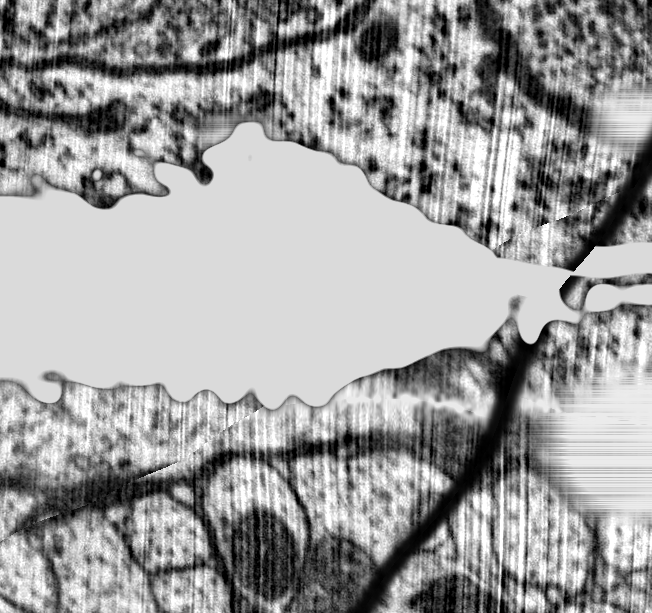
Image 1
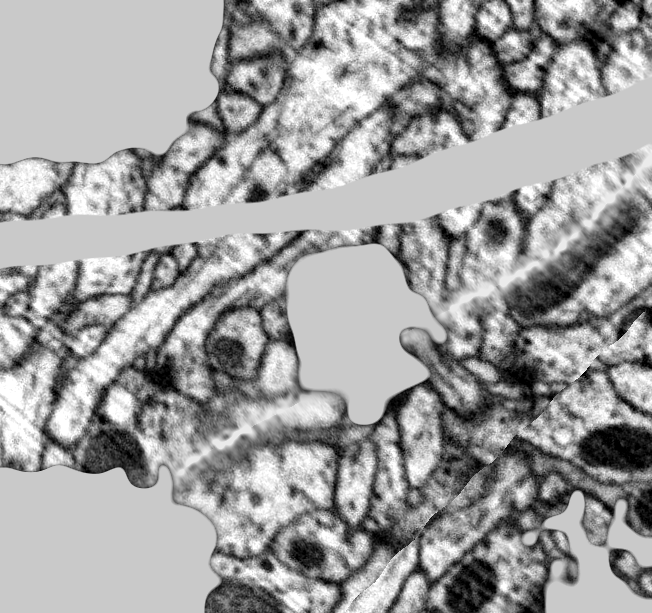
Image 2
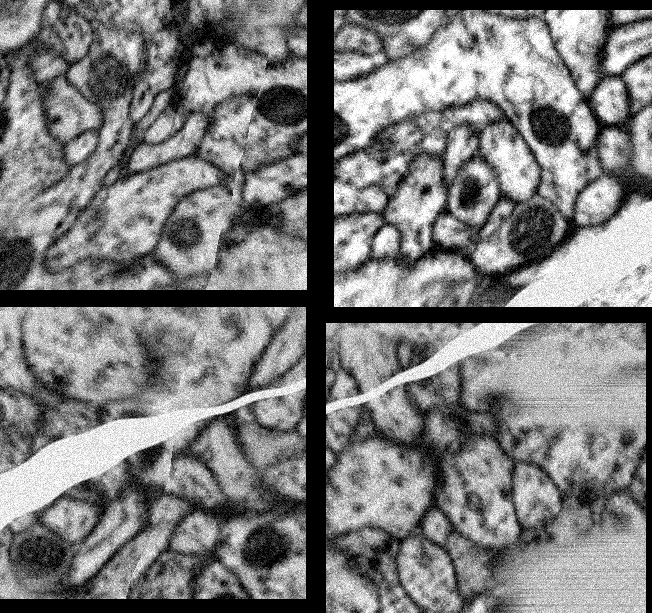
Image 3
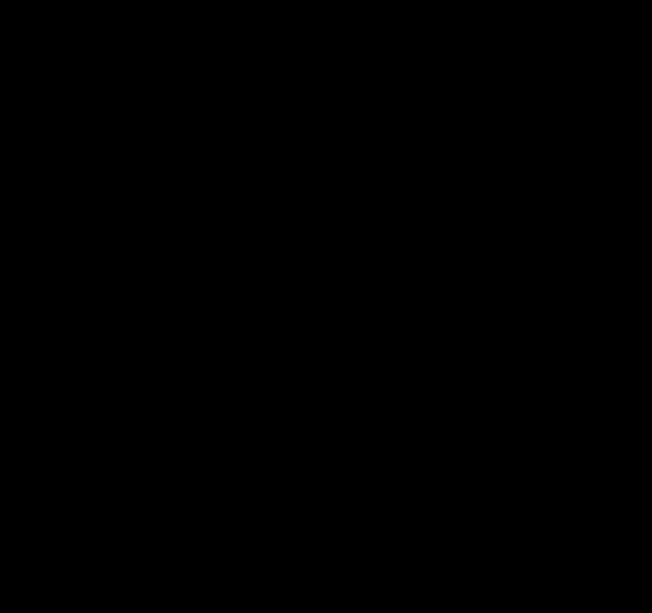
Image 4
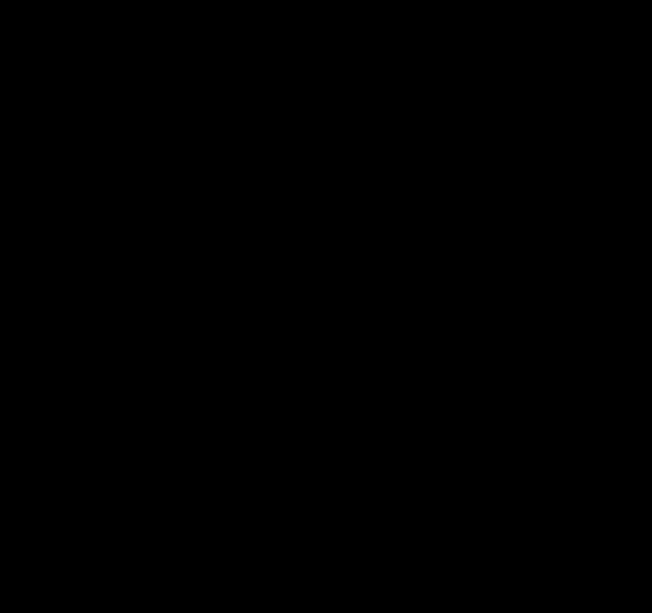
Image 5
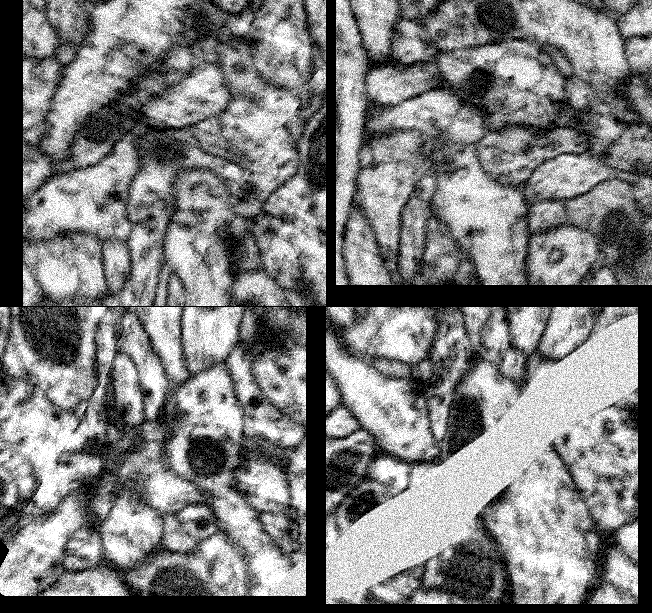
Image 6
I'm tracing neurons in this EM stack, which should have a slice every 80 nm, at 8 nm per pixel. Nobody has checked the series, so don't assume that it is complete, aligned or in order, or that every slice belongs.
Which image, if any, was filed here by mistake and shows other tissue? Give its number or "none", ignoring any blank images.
1

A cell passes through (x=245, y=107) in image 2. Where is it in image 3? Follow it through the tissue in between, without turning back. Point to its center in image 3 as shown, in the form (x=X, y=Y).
(x=340, y=66)

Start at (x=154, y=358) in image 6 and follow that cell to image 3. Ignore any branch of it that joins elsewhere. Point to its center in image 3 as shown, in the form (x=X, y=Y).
(x=145, y=158)

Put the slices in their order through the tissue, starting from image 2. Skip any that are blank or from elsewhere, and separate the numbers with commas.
2, 3, 6

